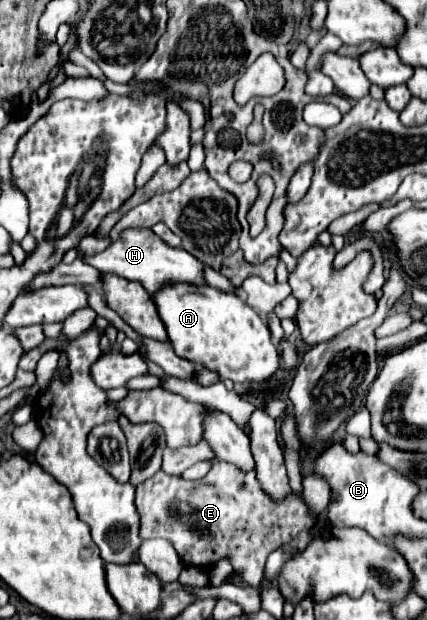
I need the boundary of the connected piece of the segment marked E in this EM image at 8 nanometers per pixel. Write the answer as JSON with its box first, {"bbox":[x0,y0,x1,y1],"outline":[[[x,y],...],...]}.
{"bbox":[134,461,314,587],"outline":[[[222,461],[214,463],[212,469],[198,481],[184,481],[182,477],[164,475],[158,471],[136,487],[134,503],[140,515],[142,541],[164,537],[174,545],[180,561],[186,567],[196,567],[206,573],[210,573],[222,559],[228,559],[234,573],[242,575],[242,579],[252,587],[258,587],[262,583],[266,557],[278,547],[290,543],[300,531],[308,531],[314,525],[314,519],[308,517],[308,509],[302,497],[296,497],[292,493],[284,501],[276,503],[262,493],[260,483],[256,481],[256,475],[252,471],[238,471],[238,467],[234,467],[232,463]]]}

